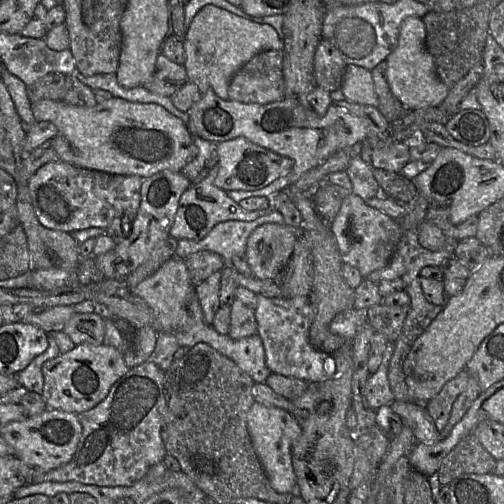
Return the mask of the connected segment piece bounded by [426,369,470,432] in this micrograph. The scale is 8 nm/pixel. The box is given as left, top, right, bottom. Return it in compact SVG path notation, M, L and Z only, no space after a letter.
M468 369L462 370L426 403L426 410L433 419L438 431L441 432L446 426L452 406L457 397L466 390L469 378Z

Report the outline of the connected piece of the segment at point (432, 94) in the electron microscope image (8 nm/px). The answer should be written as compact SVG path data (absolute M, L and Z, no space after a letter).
M408 16L401 24L398 44L386 58L387 82L406 110L440 106L450 89L438 77L433 56L426 47L423 17Z

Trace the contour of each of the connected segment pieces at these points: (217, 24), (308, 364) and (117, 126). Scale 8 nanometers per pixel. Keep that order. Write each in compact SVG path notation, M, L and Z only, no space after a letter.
M212 4L202 7L193 17L183 43L188 80L195 83L202 94L212 90L224 100L229 100L232 77L254 55L283 49L283 40L271 25L253 22Z
M257 294L257 335L262 339L266 365L273 373L300 378L307 383L326 381L335 374L331 354L315 348L309 339L315 310L310 298L270 298Z
M113 96L93 107L82 107L70 105L64 100L44 99L32 103L32 112L35 122L49 121L56 125L58 132L53 138L53 147L59 160L81 168L137 175L145 179L164 170L181 172L197 154L193 135L187 125L156 103L130 102Z

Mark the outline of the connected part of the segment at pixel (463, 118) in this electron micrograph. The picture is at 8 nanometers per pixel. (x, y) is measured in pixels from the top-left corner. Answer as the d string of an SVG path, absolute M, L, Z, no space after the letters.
M458 110L445 120L444 125L456 140L467 145L479 146L490 140L490 125L482 110Z

